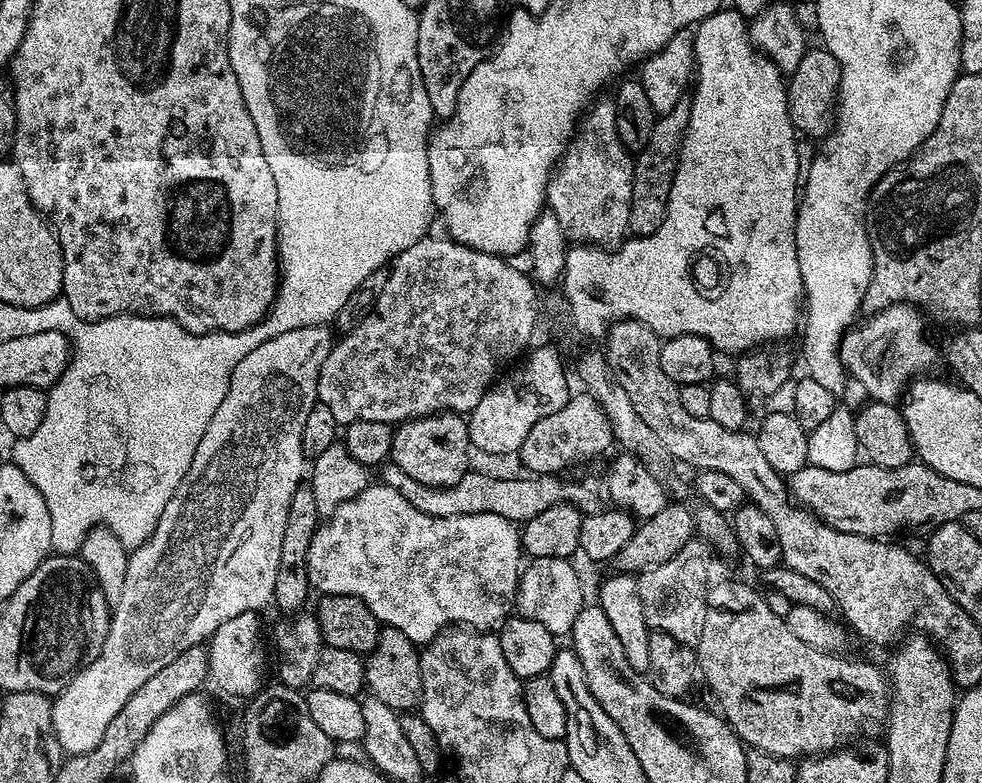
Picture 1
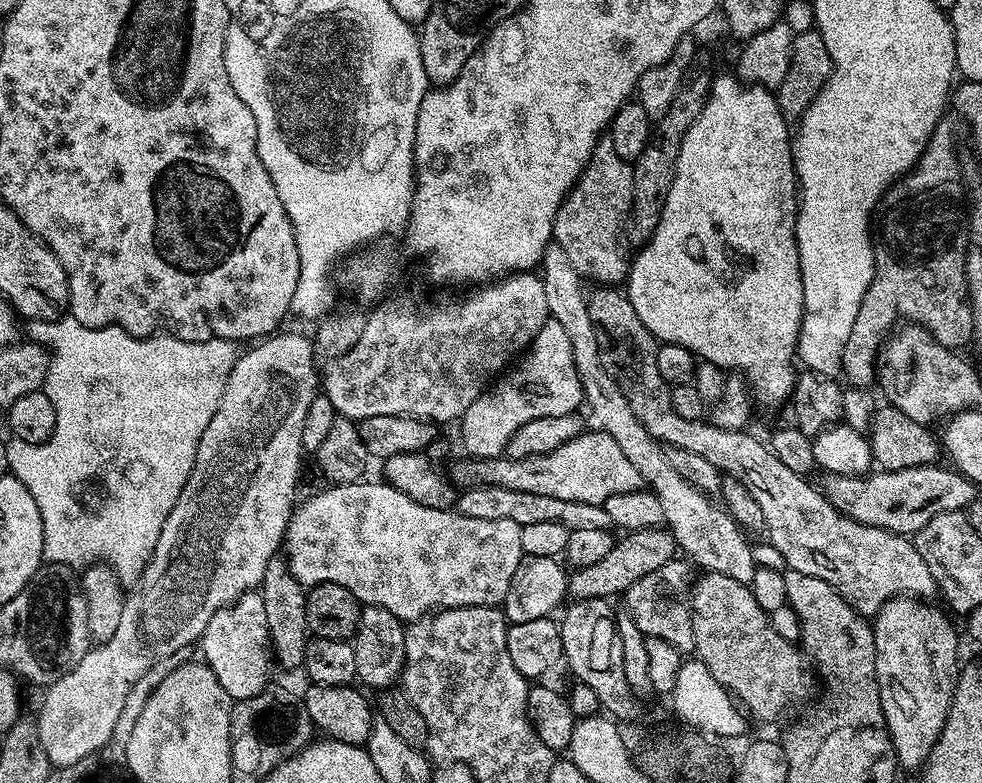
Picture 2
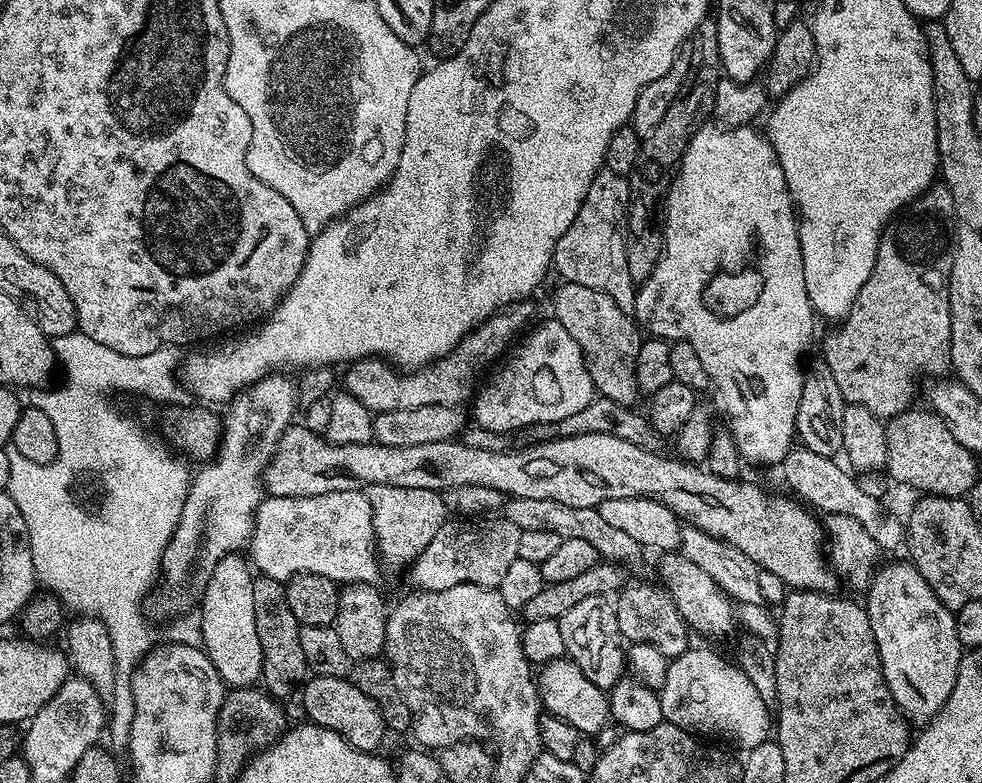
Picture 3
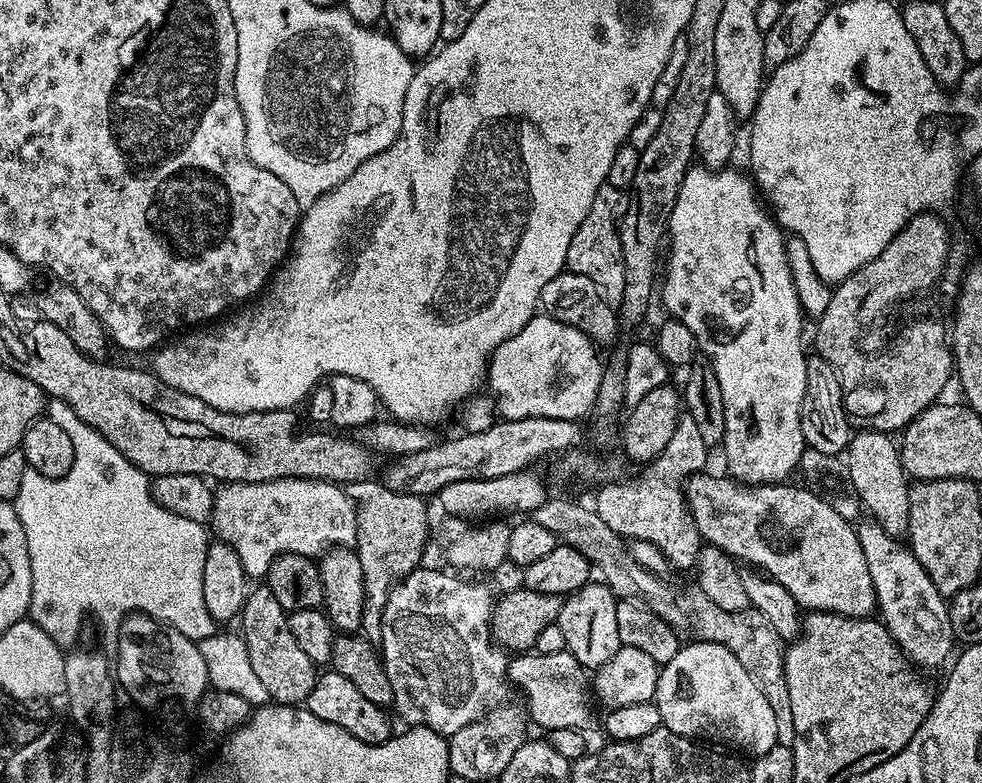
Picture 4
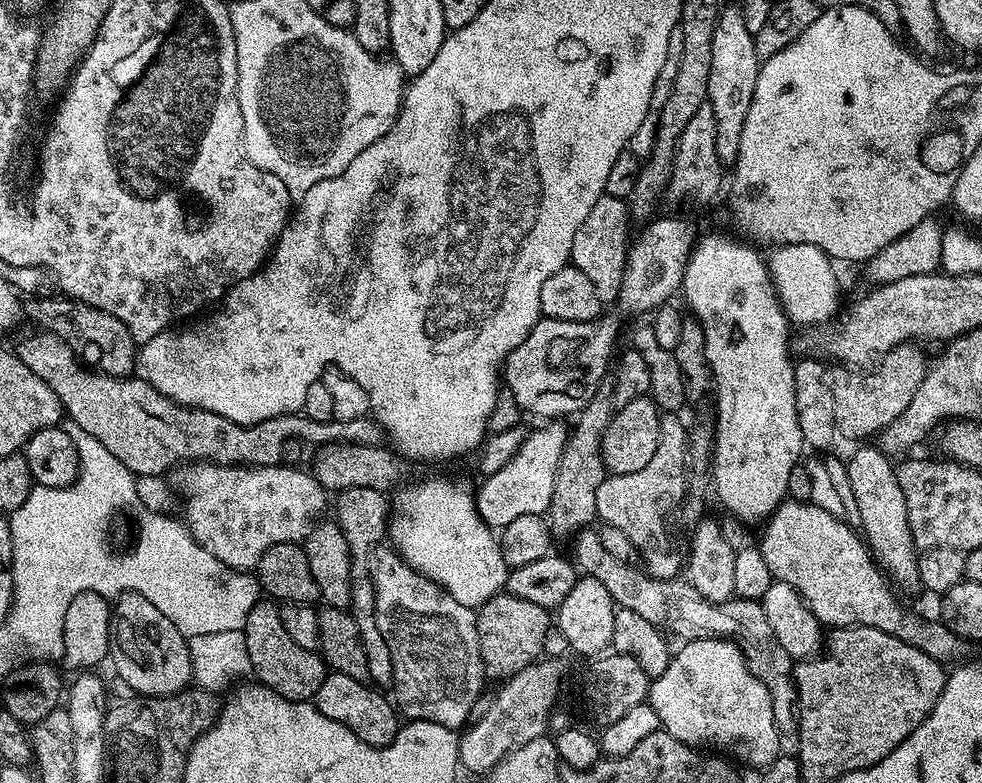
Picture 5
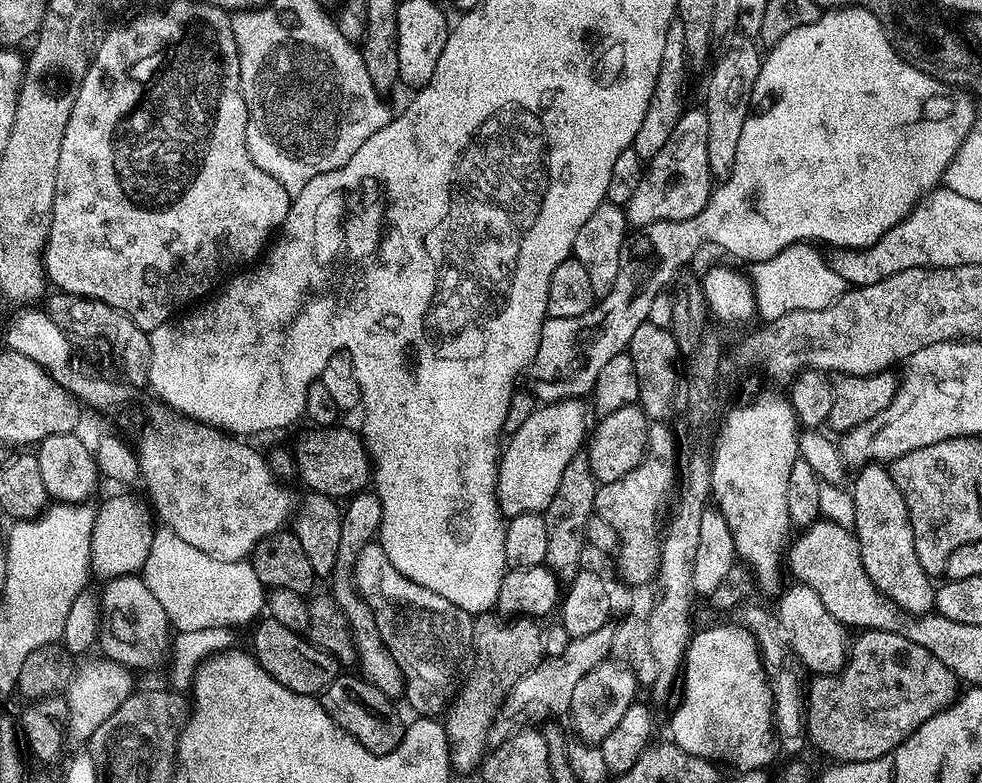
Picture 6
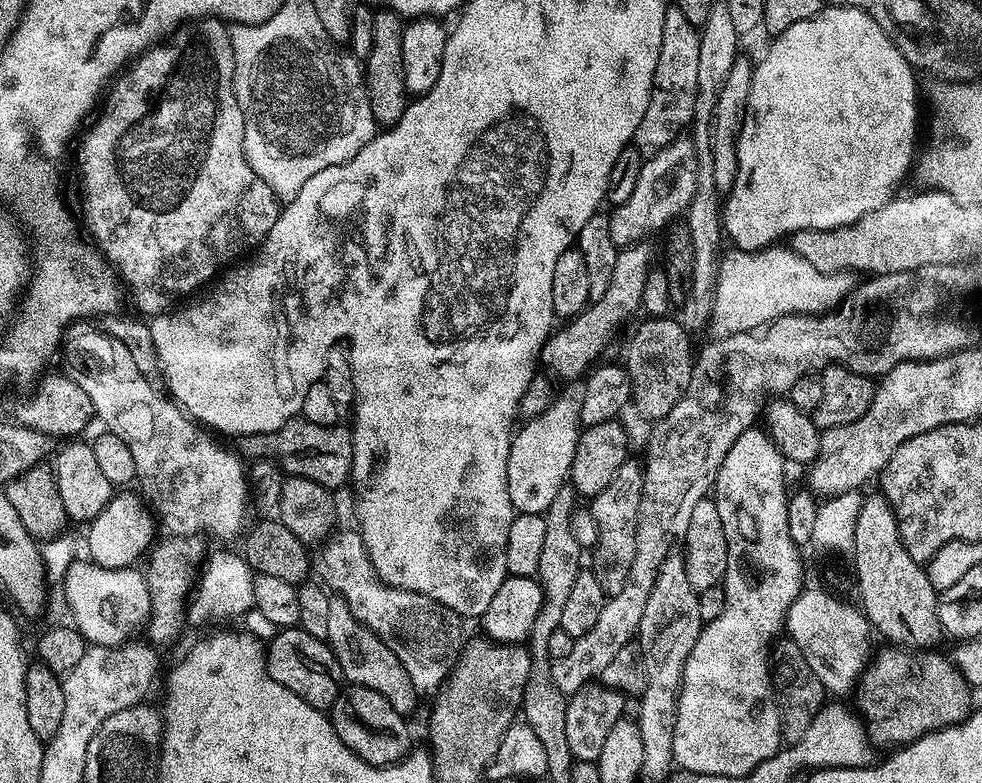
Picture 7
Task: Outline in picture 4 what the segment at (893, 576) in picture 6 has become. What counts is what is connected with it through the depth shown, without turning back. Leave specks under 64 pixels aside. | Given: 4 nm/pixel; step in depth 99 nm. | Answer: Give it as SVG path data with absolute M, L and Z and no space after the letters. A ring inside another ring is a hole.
M860 430L848 441L846 449L846 475L852 483L857 500L869 512L875 523L884 527L891 536L903 537L908 530L909 477L900 462L897 441L889 433Z

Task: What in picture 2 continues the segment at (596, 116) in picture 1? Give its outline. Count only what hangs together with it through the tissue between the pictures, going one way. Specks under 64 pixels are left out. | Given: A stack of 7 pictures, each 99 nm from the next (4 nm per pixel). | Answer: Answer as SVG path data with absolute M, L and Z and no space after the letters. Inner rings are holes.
M597 140L588 164L560 204L552 227L552 240L566 250L570 266L574 266L580 277L588 279L589 276L600 286L616 286L619 280L621 283L627 277L630 260L624 257L624 248L626 221L632 211L633 194L632 164L614 154L614 146L609 140Z

